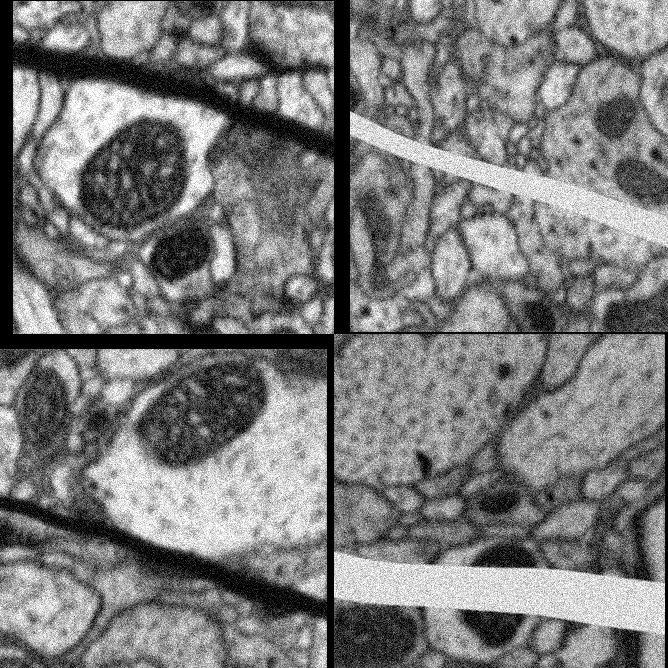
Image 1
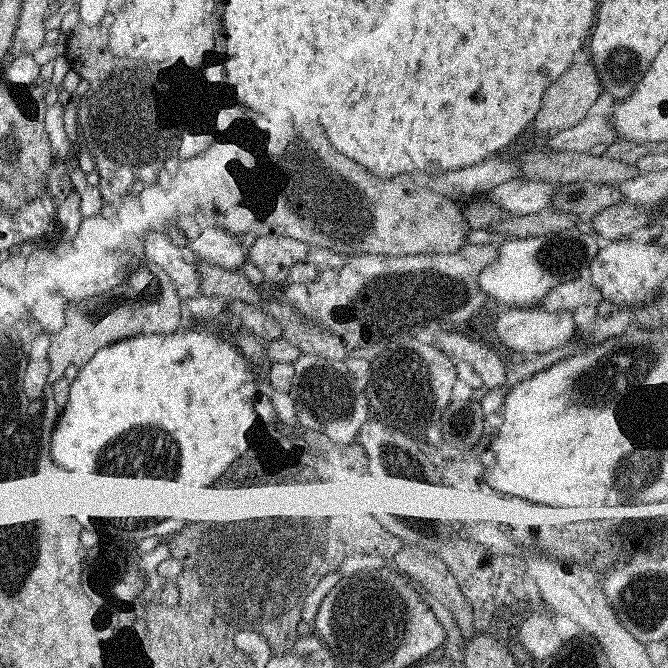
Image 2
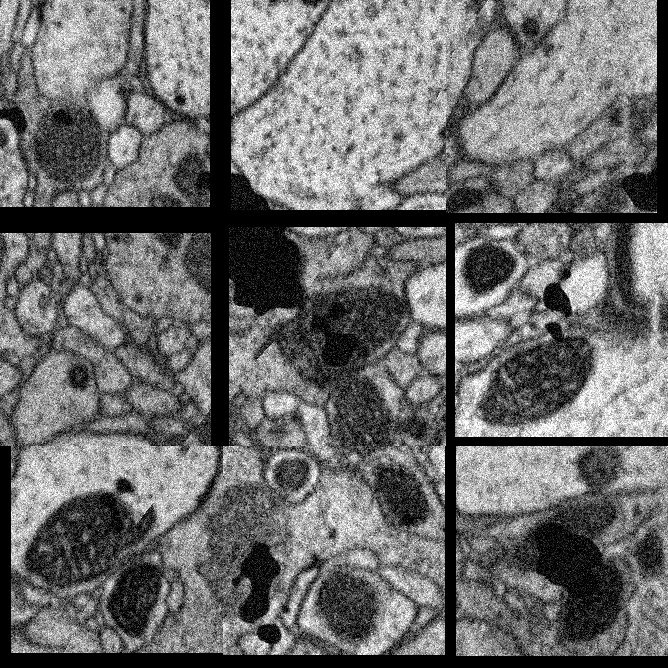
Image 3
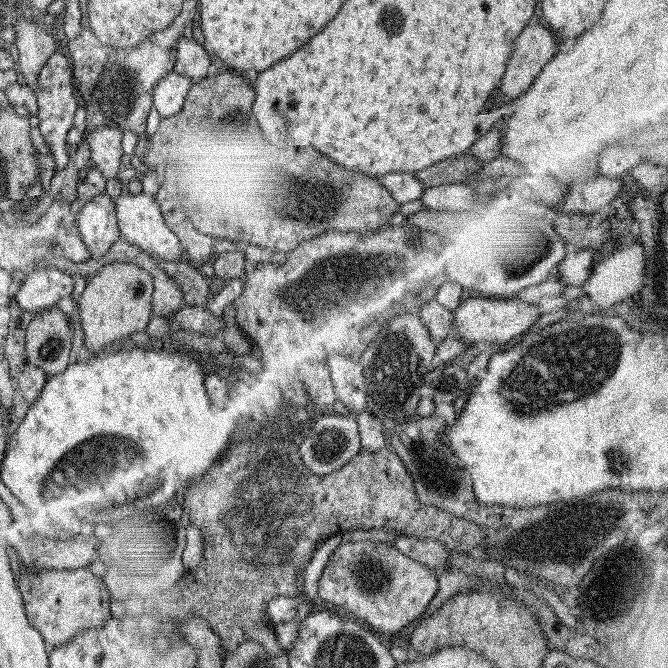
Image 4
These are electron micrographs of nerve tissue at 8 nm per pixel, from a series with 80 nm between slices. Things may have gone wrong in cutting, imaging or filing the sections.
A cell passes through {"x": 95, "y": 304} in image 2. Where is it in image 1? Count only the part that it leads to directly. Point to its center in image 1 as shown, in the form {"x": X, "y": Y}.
{"x": 129, "y": 24}

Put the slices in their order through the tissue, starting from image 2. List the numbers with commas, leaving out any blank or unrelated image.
2, 3, 4, 1

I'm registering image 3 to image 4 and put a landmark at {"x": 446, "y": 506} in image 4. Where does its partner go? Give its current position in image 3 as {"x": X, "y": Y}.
{"x": 417, "y": 531}

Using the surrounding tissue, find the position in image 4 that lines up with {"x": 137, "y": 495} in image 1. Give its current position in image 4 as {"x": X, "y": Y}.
{"x": 485, "y": 451}

